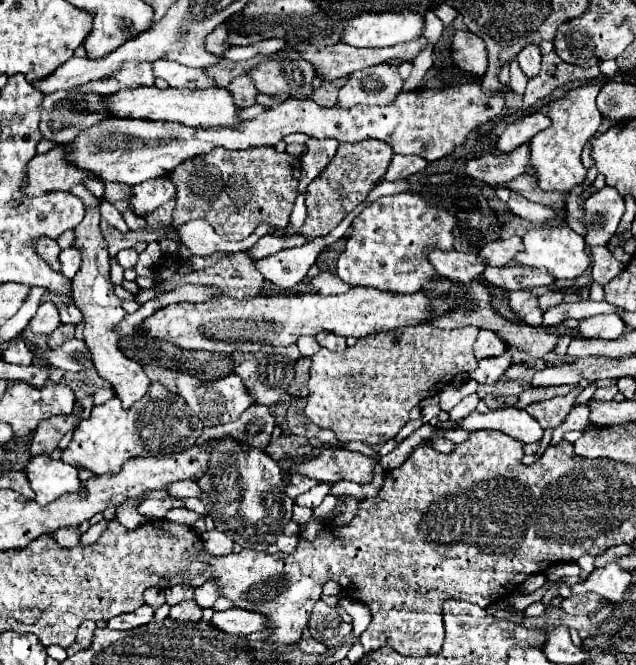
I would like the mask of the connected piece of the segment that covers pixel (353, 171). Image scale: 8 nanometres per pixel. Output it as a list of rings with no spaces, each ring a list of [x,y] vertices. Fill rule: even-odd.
[[[363,140],[361,144],[339,144],[335,158],[329,162],[325,172],[307,186],[305,192],[307,218],[299,234],[307,242],[313,242],[315,238],[327,236],[333,228],[337,228],[339,222],[351,210],[355,210],[375,188],[375,184],[385,176],[391,158],[393,150],[387,144],[381,144],[381,140]]]

